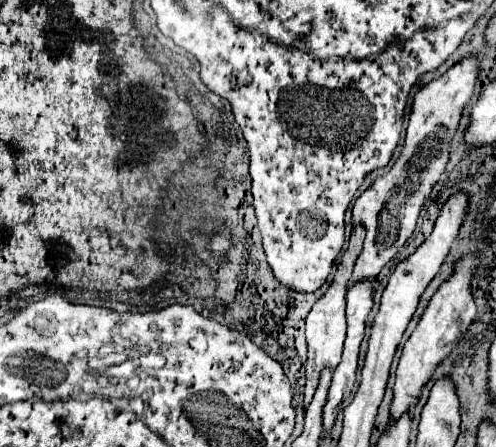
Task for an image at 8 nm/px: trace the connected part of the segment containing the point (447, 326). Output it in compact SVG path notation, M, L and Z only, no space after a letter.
M467 255L463 261L459 261L455 265L455 273L447 279L447 283L443 283L437 289L437 293L433 295L427 311L423 313L423 317L417 325L417 329L407 339L399 367L397 367L395 391L393 391L393 401L391 401L391 423L415 407L415 403L421 397L421 389L431 381L435 369L441 365L443 359L449 357L453 347L463 339L467 327L475 319L477 307L475 307L469 283L471 283L477 263L479 263L477 255Z

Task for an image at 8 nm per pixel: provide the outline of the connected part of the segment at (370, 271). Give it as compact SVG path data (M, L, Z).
M473 57L463 59L437 81L421 87L419 93L415 95L399 159L389 169L389 173L383 175L381 181L375 181L353 205L351 225L365 227L367 235L363 251L355 261L351 283L361 279L375 279L379 271L395 257L395 253L411 237L423 203L429 199L433 185L445 171L449 159L449 141L457 131L463 107L473 97L477 73L479 73L477 59Z

